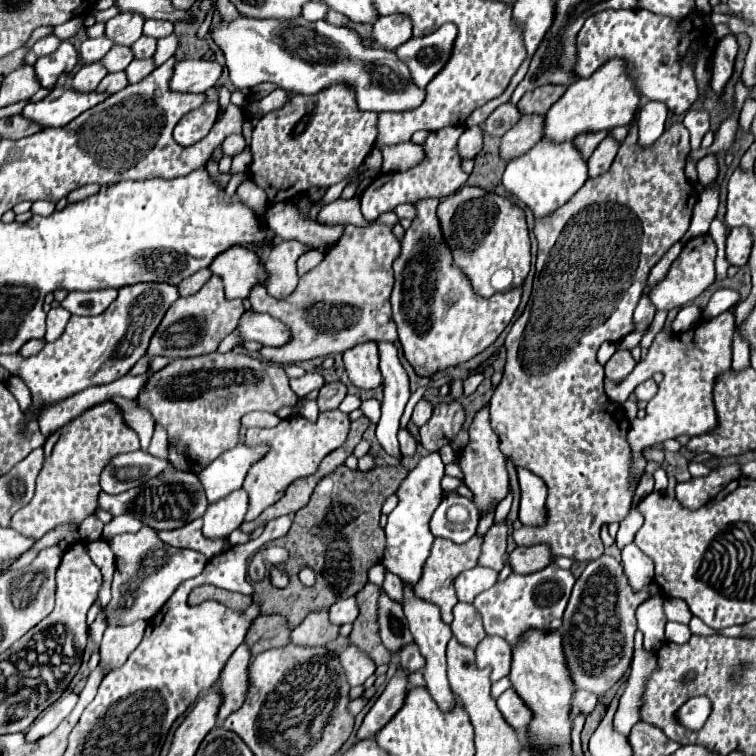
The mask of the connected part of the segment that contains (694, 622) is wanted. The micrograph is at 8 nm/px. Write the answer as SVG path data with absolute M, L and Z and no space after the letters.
M693 616L690 623L689 628L693 635L715 635L718 634L717 630L714 630L712 628L709 628L704 624L698 617Z

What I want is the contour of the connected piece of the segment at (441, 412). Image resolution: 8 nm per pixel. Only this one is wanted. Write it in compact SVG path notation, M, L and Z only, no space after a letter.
M452 400L452 402L436 404L432 418L424 424L424 428L420 428L422 446L426 450L434 452L434 450L450 444L452 438L460 432L464 420L466 420L466 414L464 414L464 408L460 406L460 402Z

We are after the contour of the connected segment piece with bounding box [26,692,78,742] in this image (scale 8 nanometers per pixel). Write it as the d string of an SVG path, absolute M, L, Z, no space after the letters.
M64 692L58 702L54 702L52 706L48 706L40 716L38 720L32 722L32 726L28 728L26 732L26 740L32 742L32 740L40 740L42 736L48 736L50 732L54 732L58 728L58 724L72 712L72 708L76 706L78 702L78 694L74 692Z

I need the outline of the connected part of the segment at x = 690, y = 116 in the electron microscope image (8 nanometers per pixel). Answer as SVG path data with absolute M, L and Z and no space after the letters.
M690 110L684 118L684 126L690 132L692 150L696 150L696 148L700 148L704 134L710 130L710 116L706 110Z

